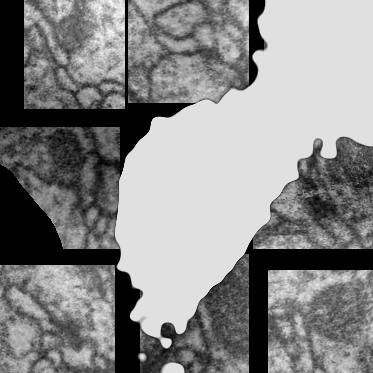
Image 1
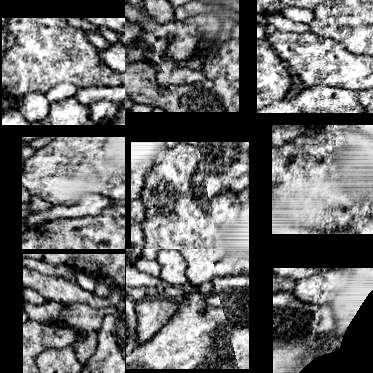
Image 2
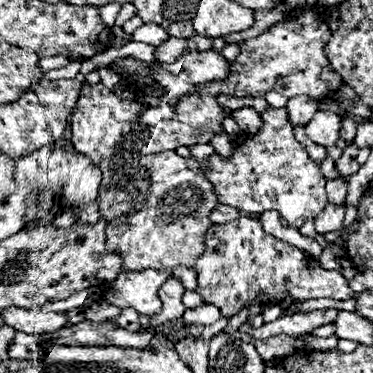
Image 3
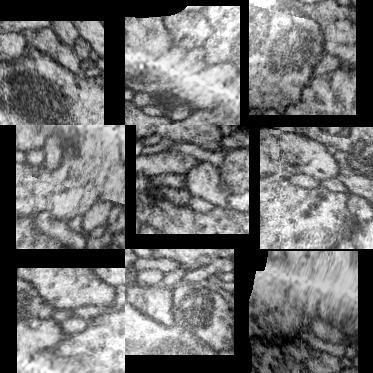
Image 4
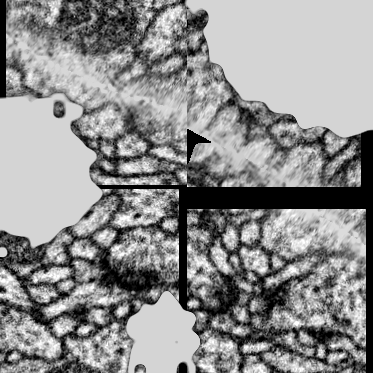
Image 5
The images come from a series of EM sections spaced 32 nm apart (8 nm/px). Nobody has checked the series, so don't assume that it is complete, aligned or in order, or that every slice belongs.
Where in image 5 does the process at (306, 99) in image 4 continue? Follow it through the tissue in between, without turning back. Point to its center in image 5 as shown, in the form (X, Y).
(338, 297)

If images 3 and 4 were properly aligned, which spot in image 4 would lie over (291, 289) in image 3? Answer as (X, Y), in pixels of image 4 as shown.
(159, 133)

